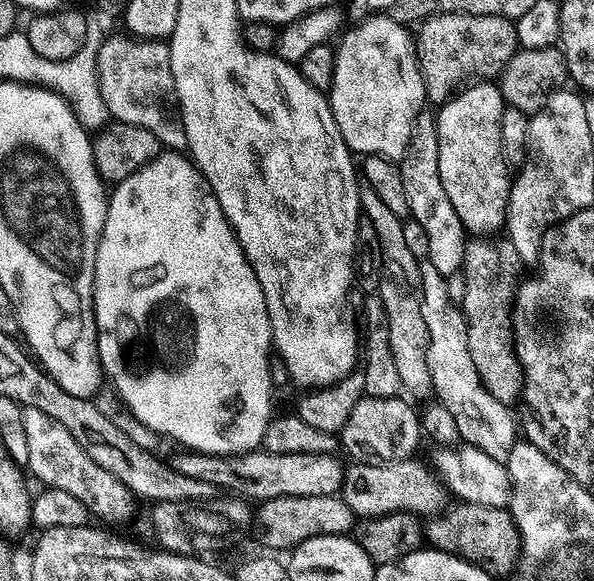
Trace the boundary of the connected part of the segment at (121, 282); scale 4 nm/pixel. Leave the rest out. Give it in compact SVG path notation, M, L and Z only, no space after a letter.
M163 153L156 156L148 165L144 165L144 169L140 169L136 173L132 173L132 177L123 179L109 192L108 202L106 204L106 220L104 221L104 229L100 237L100 245L96 249L96 269L94 270L94 320L96 321L96 329L98 330L98 359L102 363L102 374L118 390L118 395L122 398L122 403L128 410L134 414L134 419L138 423L143 423L150 431L155 431L158 435L167 435L170 439L175 439L177 446L182 449L189 449L200 454L233 456L244 455L250 451L259 450L262 447L262 438L268 429L270 420L275 414L274 408L274 391L276 385L270 379L270 361L272 358L272 340L270 332L270 323L268 309L263 306L262 290L260 289L260 281L254 280L254 270L250 262L244 257L244 253L239 248L238 238L232 234L230 222L222 218L222 210L220 209L220 201L214 200L214 190L206 185L206 178L198 170L197 163L191 161L182 153Z

